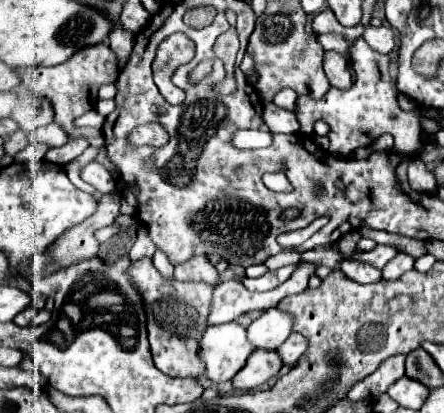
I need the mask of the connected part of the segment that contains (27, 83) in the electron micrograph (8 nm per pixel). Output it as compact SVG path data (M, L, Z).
M97 44L97 48L83 48L81 52L77 52L77 56L71 56L71 60L67 60L65 64L51 66L51 68L47 68L47 66L17 68L17 74L21 76L21 88L23 88L23 92L43 94L47 100L51 100L51 104L55 108L55 120L67 130L69 138L85 136L91 146L99 148L99 154L97 154L95 160L99 160L101 164L105 164L109 170L115 170L115 176L117 176L117 168L113 168L113 164L107 162L107 158L105 158L107 152L105 152L105 144L103 144L101 132L99 130L87 130L87 128L75 128L73 126L73 120L77 116L81 116L87 110L95 108L99 86L117 80L115 64L117 64L117 58L109 50L109 46L107 44Z

